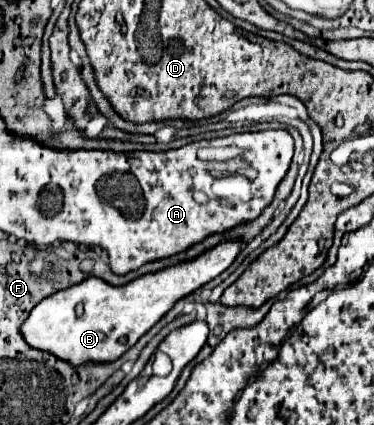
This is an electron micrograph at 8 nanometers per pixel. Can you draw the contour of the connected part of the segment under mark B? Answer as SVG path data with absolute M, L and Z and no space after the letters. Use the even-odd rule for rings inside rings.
M241 240L223 242L191 262L183 262L155 274L145 274L119 288L101 282L99 278L87 278L81 284L59 290L41 300L21 324L21 336L31 348L49 352L53 356L57 356L59 346L59 358L73 366L87 362L113 362L121 358L145 332L149 332L177 300L189 296L227 270L241 248ZM77 304L85 306L85 314L81 318L75 316Z

